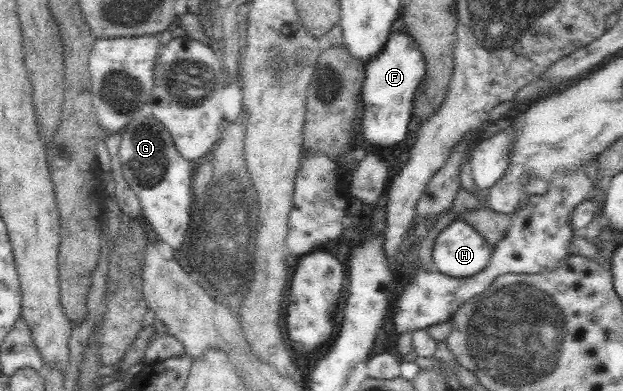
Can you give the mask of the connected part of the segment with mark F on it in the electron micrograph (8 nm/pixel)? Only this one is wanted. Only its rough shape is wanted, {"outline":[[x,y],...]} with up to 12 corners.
{"outline":[[402,29],[365,63],[358,130],[405,140],[422,89],[420,46]]}

